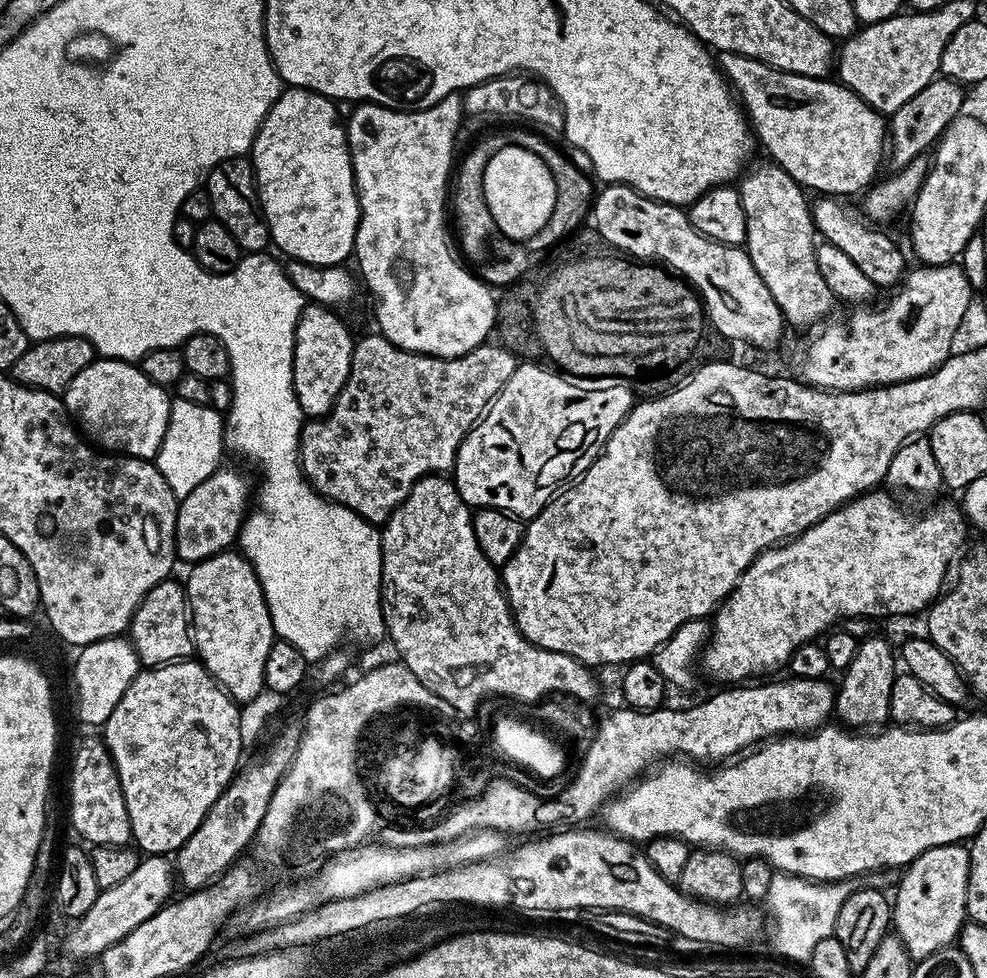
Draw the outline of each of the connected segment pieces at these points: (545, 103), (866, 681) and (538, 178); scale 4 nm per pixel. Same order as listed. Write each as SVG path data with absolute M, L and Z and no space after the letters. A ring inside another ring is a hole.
M531 74L495 76L463 93L464 111L471 116L513 116L513 121L527 122L545 140L556 142L564 136L564 105L543 80Z
M872 634L867 639L861 639L856 645L854 662L843 669L844 681L840 688L838 684L835 689L835 719L852 730L872 730L887 725L890 720L890 690L898 675L896 666L898 668L897 653L882 637Z
M522 146L498 148L486 165L486 206L493 216L495 231L502 234L505 241L528 242L532 236L538 234L555 210L557 191L546 162L538 154Z

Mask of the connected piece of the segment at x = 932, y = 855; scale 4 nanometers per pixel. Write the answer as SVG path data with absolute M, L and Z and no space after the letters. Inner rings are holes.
M963 843L931 848L903 869L900 889L894 896L892 924L895 935L906 946L913 961L919 962L949 947L969 919L968 879L971 851Z

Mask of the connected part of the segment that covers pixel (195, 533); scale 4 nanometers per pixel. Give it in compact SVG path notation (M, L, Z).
M221 466L216 469L202 486L194 486L190 494L179 501L176 510L176 555L181 561L194 565L199 560L227 552L237 543L240 527L250 508L250 488L232 468Z

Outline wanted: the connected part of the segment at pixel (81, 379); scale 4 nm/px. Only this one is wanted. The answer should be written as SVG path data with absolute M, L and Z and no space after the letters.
M97 358L70 382L70 386L62 394L62 399L69 415L77 420L81 431L90 437L97 447L142 460L155 459L162 439L165 438L166 426L169 425L172 400L167 389L158 386L142 374L139 365L131 361Z

